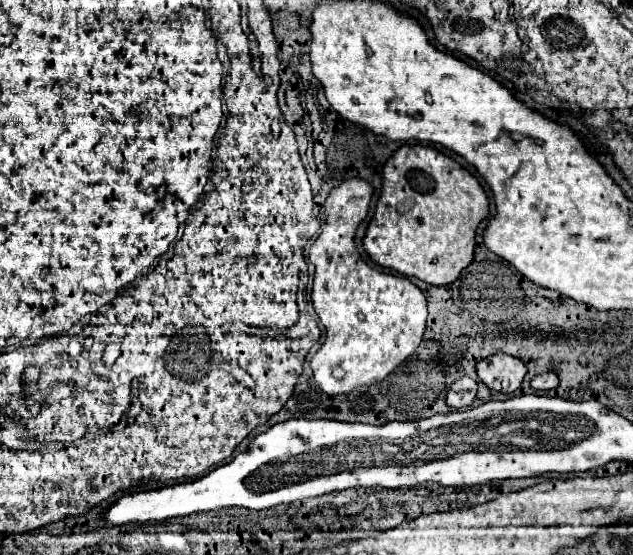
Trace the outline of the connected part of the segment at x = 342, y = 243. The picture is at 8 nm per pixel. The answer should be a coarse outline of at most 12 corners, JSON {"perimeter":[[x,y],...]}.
{"perimeter":[[347,178],[313,240],[311,358],[329,396],[389,376],[427,300],[357,254],[373,186]]}

